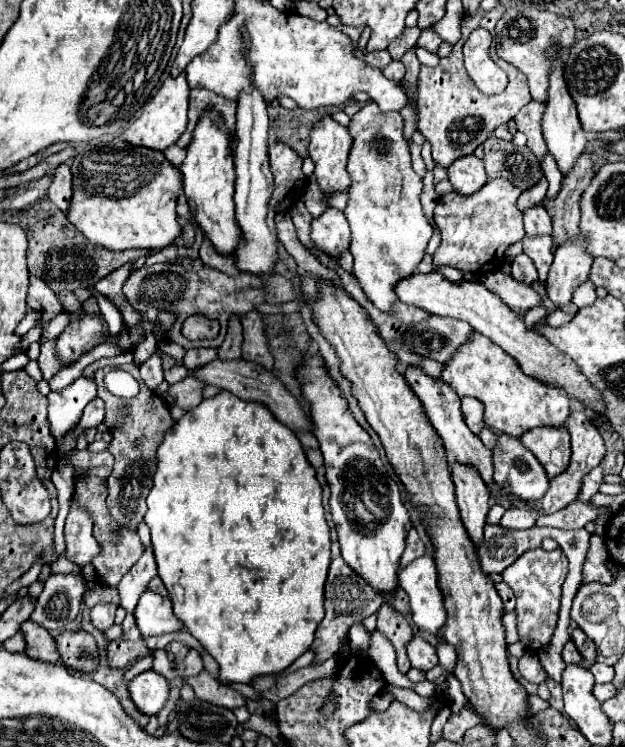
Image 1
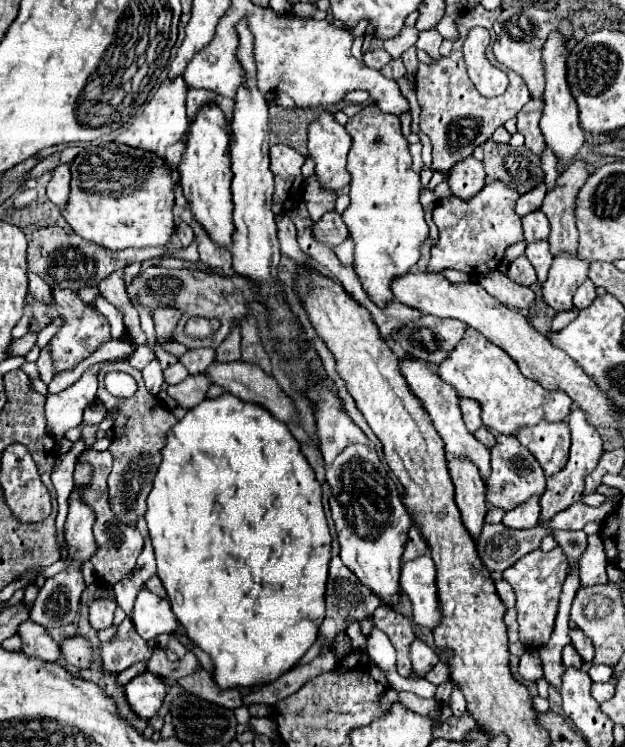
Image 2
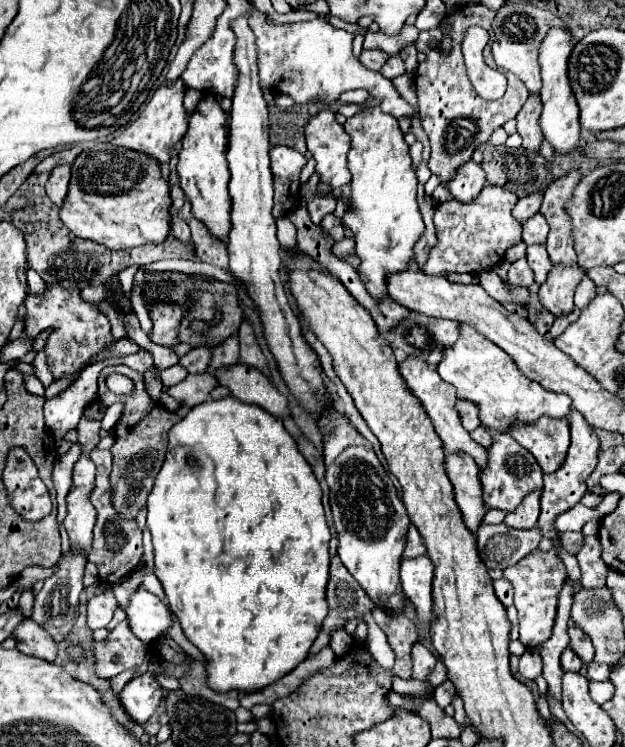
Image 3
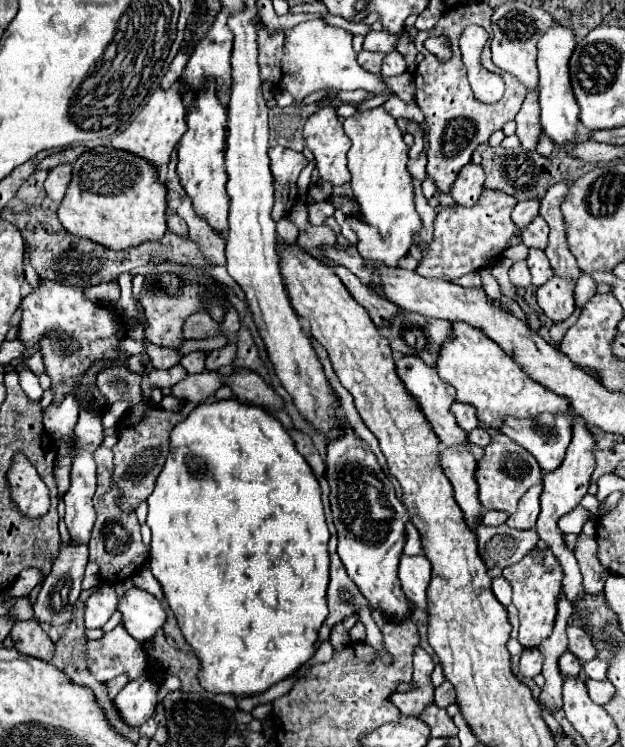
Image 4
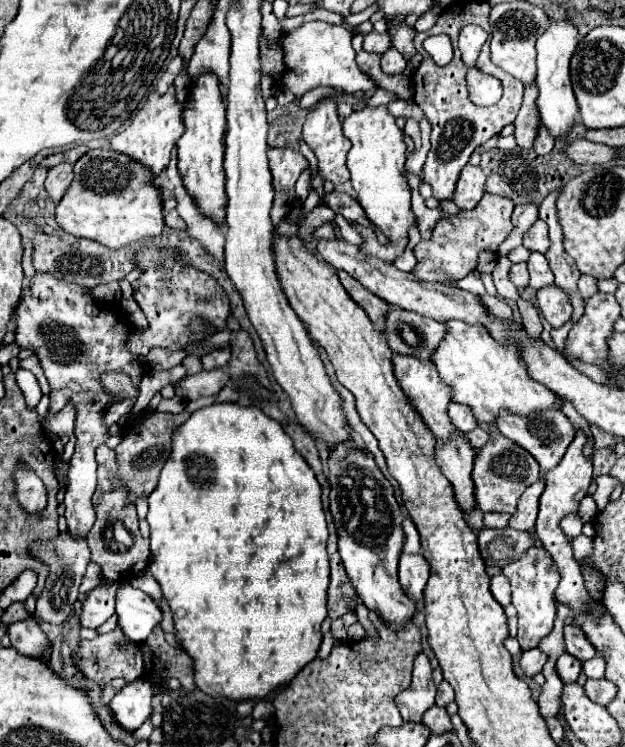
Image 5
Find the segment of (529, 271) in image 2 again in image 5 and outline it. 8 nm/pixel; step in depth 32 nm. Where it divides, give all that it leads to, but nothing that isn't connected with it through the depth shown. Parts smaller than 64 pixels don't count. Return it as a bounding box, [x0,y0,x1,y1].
[510,262,530,288]

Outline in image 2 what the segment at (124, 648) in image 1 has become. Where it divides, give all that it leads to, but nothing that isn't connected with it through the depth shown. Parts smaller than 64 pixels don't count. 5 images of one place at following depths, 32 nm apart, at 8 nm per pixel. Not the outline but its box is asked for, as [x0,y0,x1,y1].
[100,616,152,672]

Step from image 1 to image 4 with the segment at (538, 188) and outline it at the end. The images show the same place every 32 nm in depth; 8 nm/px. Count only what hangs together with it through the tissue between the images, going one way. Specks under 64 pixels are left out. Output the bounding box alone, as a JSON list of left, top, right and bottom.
[512,198,540,230]

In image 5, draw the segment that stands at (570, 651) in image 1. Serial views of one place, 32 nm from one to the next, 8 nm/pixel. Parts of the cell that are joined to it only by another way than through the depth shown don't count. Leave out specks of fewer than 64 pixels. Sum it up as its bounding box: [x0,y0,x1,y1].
[556,652,582,682]

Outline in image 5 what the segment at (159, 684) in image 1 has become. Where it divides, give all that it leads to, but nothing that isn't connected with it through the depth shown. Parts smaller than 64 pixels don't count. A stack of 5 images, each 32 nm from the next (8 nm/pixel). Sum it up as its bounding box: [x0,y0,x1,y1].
[110,678,154,730]

